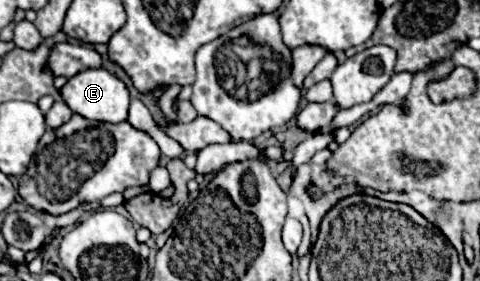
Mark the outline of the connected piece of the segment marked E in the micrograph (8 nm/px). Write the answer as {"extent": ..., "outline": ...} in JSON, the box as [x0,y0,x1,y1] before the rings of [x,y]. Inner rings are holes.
{"extent":[61,68,131,124],"outline":[[[105,68],[83,70],[77,76],[69,78],[67,84],[61,88],[61,96],[63,96],[63,100],[67,102],[67,106],[73,112],[77,112],[77,114],[81,114],[81,116],[85,116],[89,120],[111,122],[111,124],[117,124],[117,122],[127,120],[129,102],[131,102],[131,96],[129,96],[127,86],[115,74],[111,74]]]}

